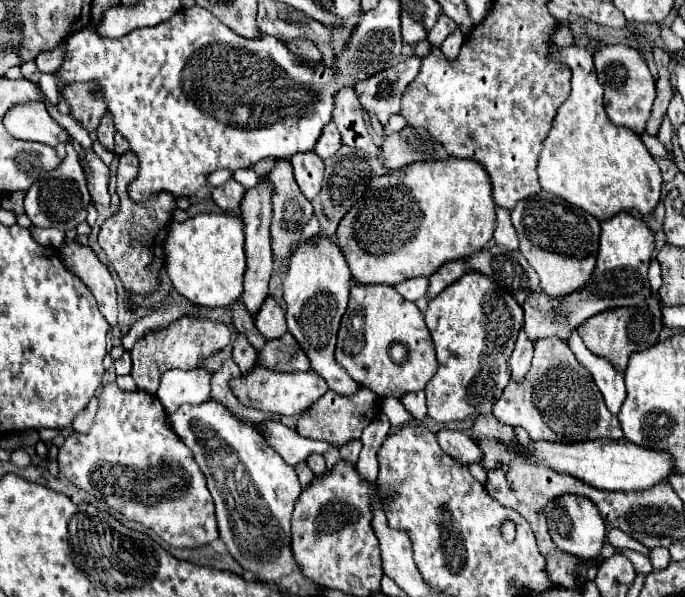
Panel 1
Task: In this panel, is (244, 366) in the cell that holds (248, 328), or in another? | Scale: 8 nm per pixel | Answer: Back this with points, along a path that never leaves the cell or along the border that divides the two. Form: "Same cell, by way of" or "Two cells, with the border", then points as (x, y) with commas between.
Two cells, with the border (238, 333), (244, 334), (247, 337), (247, 340), (251, 343), (251, 346), (253, 346), (253, 348), (255, 348), (256, 351), (258, 351)

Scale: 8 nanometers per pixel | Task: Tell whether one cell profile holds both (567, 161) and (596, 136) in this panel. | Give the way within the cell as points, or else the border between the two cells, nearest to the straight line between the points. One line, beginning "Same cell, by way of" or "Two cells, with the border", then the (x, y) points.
Same cell, by way of (583, 145)

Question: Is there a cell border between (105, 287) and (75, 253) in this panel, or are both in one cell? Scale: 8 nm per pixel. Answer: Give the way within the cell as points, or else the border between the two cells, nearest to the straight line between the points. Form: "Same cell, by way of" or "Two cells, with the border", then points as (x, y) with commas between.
Same cell, by way of (87, 273)

